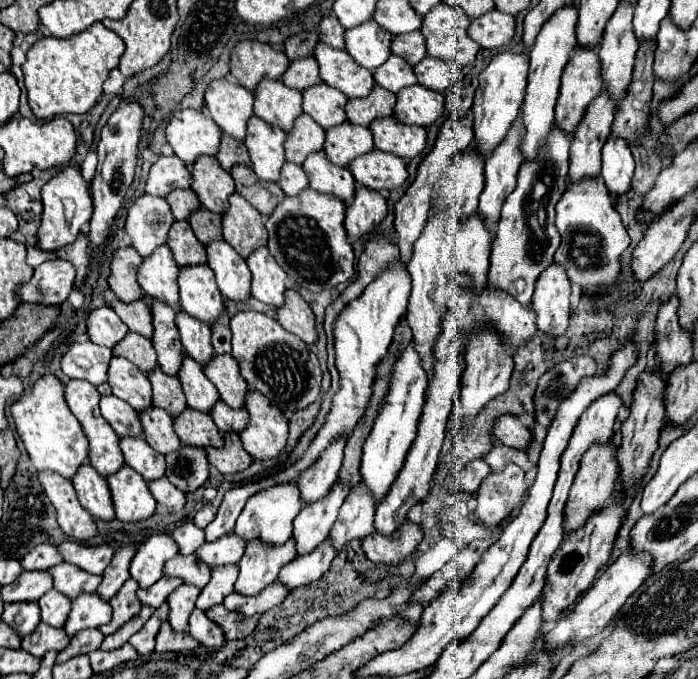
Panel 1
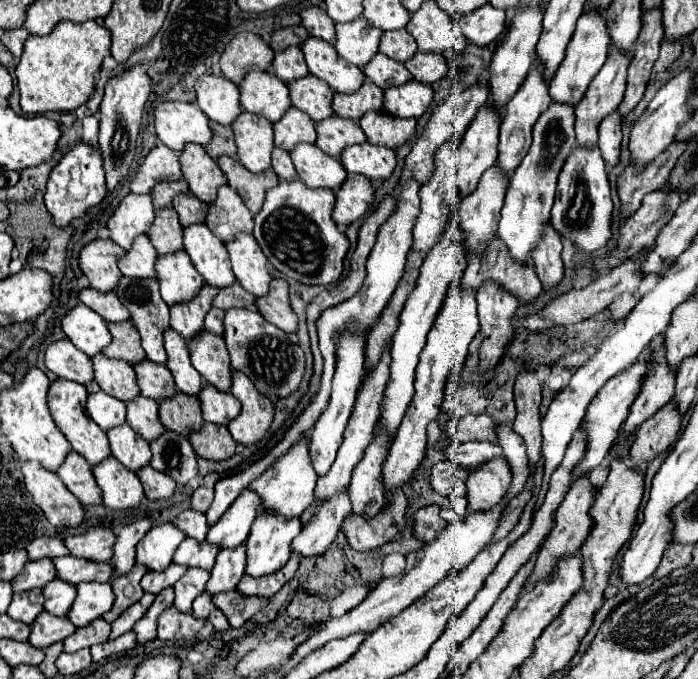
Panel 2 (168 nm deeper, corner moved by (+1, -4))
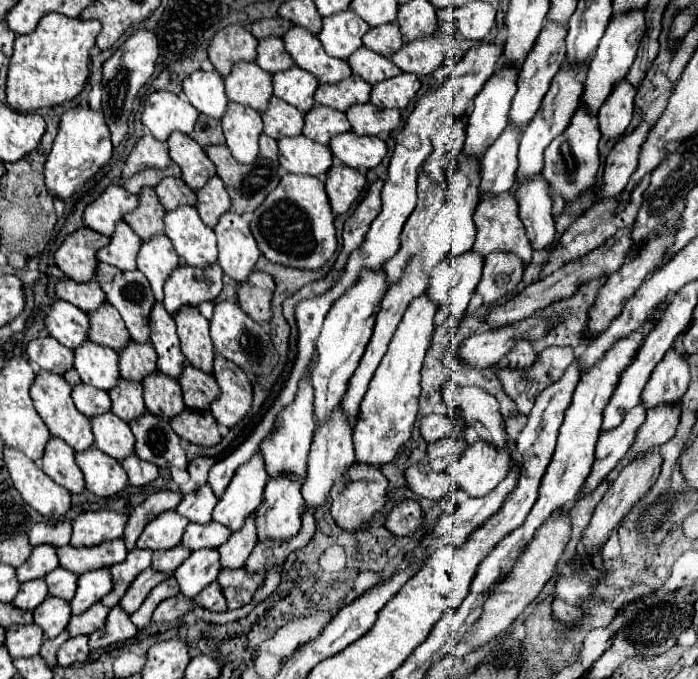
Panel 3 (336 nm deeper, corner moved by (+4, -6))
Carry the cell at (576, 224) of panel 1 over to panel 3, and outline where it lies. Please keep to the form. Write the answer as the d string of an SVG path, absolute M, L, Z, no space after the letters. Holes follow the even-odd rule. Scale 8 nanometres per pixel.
M581 104L579 112L573 114L567 130L559 138L555 138L545 150L543 176L549 180L551 194L561 196L563 200L575 200L579 194L593 190L597 186L597 170L599 170L597 144L599 144L599 138L601 138L601 132L599 132L597 116L587 114L587 108Z

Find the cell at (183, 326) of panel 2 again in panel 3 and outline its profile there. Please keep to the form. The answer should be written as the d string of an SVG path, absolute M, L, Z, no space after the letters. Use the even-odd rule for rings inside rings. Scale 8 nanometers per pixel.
M215 262L215 266L207 266L207 270L197 270L195 266L179 264L165 282L165 300L163 300L163 304L165 304L167 312L175 314L185 304L197 306L205 300L215 300L221 292L221 276L223 276L223 270L217 262Z

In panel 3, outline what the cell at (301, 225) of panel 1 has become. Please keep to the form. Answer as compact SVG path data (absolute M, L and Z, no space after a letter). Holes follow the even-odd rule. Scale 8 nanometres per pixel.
M285 174L265 202L253 212L251 234L263 256L275 264L317 270L333 258L337 250L333 212L325 184L309 174Z

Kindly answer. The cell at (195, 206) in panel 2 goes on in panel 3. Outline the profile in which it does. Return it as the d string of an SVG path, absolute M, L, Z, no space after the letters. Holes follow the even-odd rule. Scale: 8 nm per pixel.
M163 178L155 186L155 192L165 210L175 210L177 206L183 206L183 204L195 206L195 198L197 198L195 192L181 178Z

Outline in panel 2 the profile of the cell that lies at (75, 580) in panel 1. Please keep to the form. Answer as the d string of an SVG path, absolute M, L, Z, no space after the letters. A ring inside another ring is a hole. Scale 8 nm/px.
M62 556L54 560L58 578L68 584L82 584L82 582L110 582L112 566L110 562L94 564L90 560L78 560L74 556Z

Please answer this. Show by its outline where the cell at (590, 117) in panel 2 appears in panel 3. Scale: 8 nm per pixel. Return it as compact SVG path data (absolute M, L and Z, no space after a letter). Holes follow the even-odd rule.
M635 10L635 14L617 14L611 18L603 38L599 40L595 56L589 62L589 70L587 70L583 104L591 114L599 112L603 100L613 90L613 84L627 76L627 70L635 60L635 54L637 54L637 48L639 48L643 34L645 34L645 12L643 10Z

